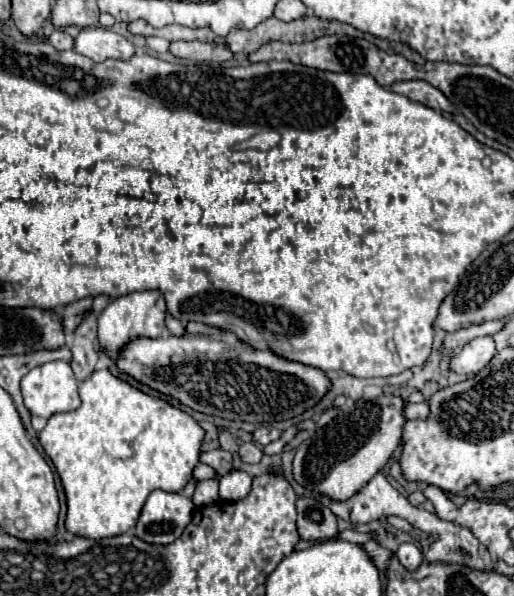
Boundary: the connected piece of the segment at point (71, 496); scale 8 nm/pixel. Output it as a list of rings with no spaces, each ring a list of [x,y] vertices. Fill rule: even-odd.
[[[96,370],[90,378],[86,378],[84,382],[80,382],[80,408],[78,410],[72,410],[72,412],[64,412],[64,414],[54,414],[48,418],[46,426],[40,430],[38,434],[38,440],[44,448],[44,452],[48,454],[48,458],[52,460],[58,476],[60,476],[60,482],[62,482],[62,488],[66,492],[66,520],[64,520],[64,526],[68,532],[76,534],[76,536],[84,536],[84,538],[90,538],[92,540],[100,540],[102,538],[110,538],[110,536],[118,536],[118,534],[124,534],[128,530],[132,530],[136,526],[136,520],[140,516],[140,510],[148,498],[150,492],[154,490],[168,490],[168,492],[180,492],[186,482],[190,480],[192,476],[192,470],[196,468],[198,464],[198,454],[200,454],[200,444],[202,444],[202,438],[204,438],[204,430],[194,422],[192,416],[188,416],[186,412],[170,406],[166,400],[160,400],[160,398],[152,398],[136,388],[132,388],[128,382],[122,382],[120,378],[112,376],[108,370]]]

